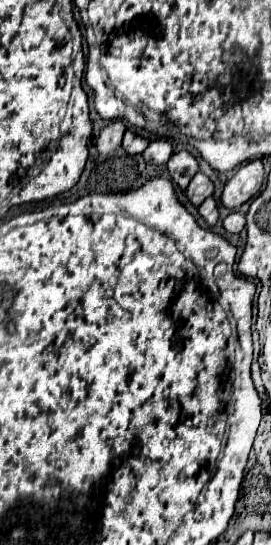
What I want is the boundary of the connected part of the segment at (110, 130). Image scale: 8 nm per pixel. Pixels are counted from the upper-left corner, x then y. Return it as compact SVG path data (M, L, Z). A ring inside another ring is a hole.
M112 121L110 125L106 125L102 129L102 133L98 135L96 139L96 149L102 153L102 155L108 155L112 151L116 151L122 143L122 135L126 131L126 125L122 121Z

